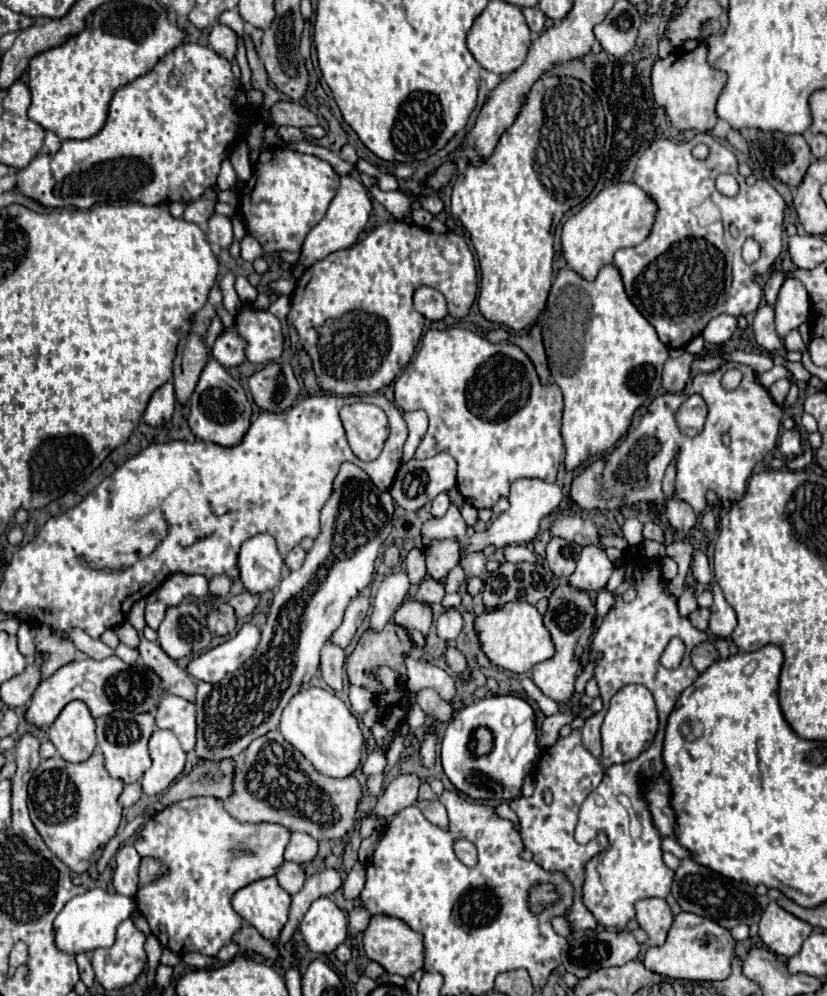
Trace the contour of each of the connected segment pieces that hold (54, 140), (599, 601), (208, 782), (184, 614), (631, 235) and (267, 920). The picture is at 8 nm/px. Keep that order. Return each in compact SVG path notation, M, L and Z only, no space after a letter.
M47 130L47 136L45 136L45 144L43 144L43 154L55 154L57 150L61 148L61 138L57 136L57 134L53 134L53 132L49 132Z
M603 588L603 590L597 594L595 604L597 604L597 614L599 614L599 616L605 616L605 614L613 608L613 604L615 604L615 596L613 596L613 592L607 590L607 588Z
M223 760L223 764L195 764L193 770L181 776L175 784L171 784L167 794L149 810L163 810L169 804L193 796L227 798L231 794L231 780L233 760Z
M191 602L169 606L159 626L159 646L167 656L179 660L195 656L211 642L211 634L201 610Z
M619 182L607 186L597 194L597 198L593 198L563 224L561 246L569 268L579 272L587 280L593 280L605 264L613 262L613 254L619 248L641 244L649 236L655 216L655 200L635 182Z
M275 876L255 880L233 896L235 912L255 926L263 938L277 940L289 918L291 896L277 884Z

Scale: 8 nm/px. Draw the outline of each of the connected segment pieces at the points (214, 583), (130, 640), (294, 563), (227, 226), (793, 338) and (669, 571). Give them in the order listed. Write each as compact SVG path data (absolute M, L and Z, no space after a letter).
M215 576L208 583L209 594L211 594L211 596L219 596L221 598L225 598L231 589L231 585L232 580L229 576Z
M123 620L119 626L115 626L113 628L115 630L115 634L119 636L119 640L123 642L123 644L127 644L127 646L137 646L139 644L139 634L137 634L137 630L127 622L127 620Z
M295 546L287 556L285 556L285 566L293 572L293 570L299 570L301 564L305 560L305 550L301 546Z
M213 214L209 220L209 242L219 244L221 248L229 248L233 242L233 230L231 230L231 220L219 214Z
M798 330L791 331L784 339L784 346L788 352L799 351L803 353L807 347L803 342L801 334Z
M667 556L661 560L661 568L663 579L666 581L671 581L678 574L677 563Z

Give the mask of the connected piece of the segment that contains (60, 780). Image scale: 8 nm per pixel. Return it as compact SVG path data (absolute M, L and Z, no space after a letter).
M95 750L85 762L71 764L53 756L41 760L29 782L29 814L47 848L75 874L95 864L121 822L119 796L123 780L111 778L103 766L103 752Z

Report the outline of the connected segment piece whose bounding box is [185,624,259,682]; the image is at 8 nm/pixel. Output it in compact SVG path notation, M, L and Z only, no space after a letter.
M243 624L241 630L227 642L195 656L185 670L191 678L203 682L219 682L227 672L239 668L259 644L259 628L253 624Z

